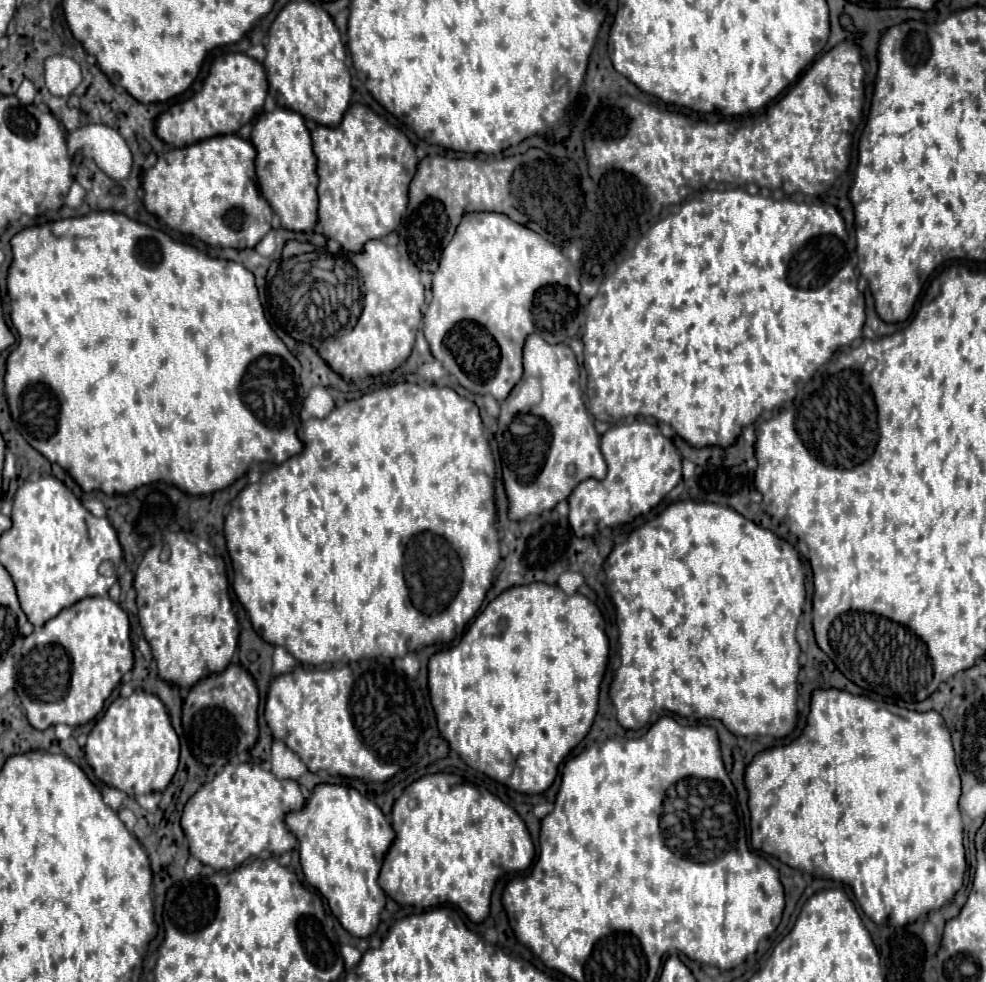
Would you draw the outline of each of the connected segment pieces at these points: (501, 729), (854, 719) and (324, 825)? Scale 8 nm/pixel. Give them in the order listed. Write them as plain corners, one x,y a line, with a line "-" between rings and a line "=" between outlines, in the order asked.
514,585
486,605
456,647
430,657
428,691
438,731
472,769
520,793
544,793
556,779
558,765
592,727
606,661
604,619
592,601
580,593
566,595
556,585
=
814,689
812,699
810,699
810,713
806,719
806,727
802,729
800,737
784,747
772,747
758,753
744,771
744,785
748,789
748,807
750,807
752,847
778,857
782,863
794,869
850,885
862,911
878,925
908,925
916,921
918,917
926,915
928,911
950,903
954,893
962,887
964,871
966,871
966,857
964,857
964,843
962,843
962,817
958,809
960,775
954,763
950,731
946,729
942,715
938,721
938,715
940,713
936,711
918,713
906,707
898,707
894,703
874,701
870,697
852,695
840,689
=
320,783
312,789
308,801
300,811
286,813
284,823
290,829
290,833
298,839
300,865
306,881
326,897
330,911
338,917
338,921
350,935
368,937
378,927
380,911
386,903
386,895
378,885
378,869
382,867
382,857
386,855
386,849
394,841
392,825
388,823
380,807
368,797
360,795
354,787

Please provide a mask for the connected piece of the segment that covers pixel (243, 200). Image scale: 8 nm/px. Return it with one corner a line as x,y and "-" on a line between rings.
236,133
208,137
194,145
160,153
154,167
146,169
142,177
144,177
142,179
144,207
156,217
160,217
168,227
186,235
194,235
202,239
204,243
246,249
246,247
254,247
272,229
272,209
268,201
260,195
252,179
254,177
254,147

